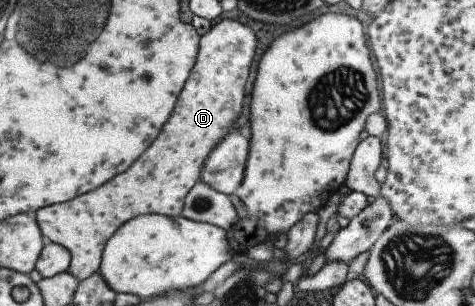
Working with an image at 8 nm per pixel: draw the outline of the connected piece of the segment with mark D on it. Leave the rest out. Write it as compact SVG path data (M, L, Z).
M227 18L212 24L208 31L199 37L196 63L192 66L188 79L176 98L168 121L160 129L158 137L148 145L148 149L124 173L112 177L92 191L84 192L62 203L44 206L31 213L44 240L62 245L68 250L70 263L67 271L74 279L79 282L99 270L101 253L106 241L129 219L144 213L162 214L168 217L180 216L184 197L199 181L206 157L218 145L218 141L233 130L232 125L241 111L244 84L252 65L254 49L256 49L256 37L248 26Z

